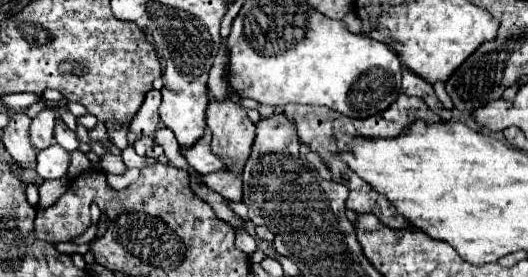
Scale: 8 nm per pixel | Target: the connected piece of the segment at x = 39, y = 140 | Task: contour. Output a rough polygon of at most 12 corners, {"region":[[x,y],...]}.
{"region":[[43,110],[31,122],[31,144],[43,150],[53,142],[53,110]]}

